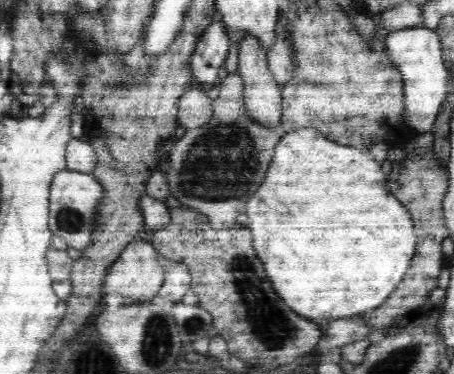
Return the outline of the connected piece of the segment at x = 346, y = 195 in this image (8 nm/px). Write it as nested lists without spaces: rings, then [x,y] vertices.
[[[309,127],[282,133],[263,185],[247,201],[247,215],[253,247],[277,295],[320,327],[336,319],[358,318],[359,313],[379,307],[401,283],[417,247],[409,210],[387,191],[387,179],[373,155],[334,143]]]

